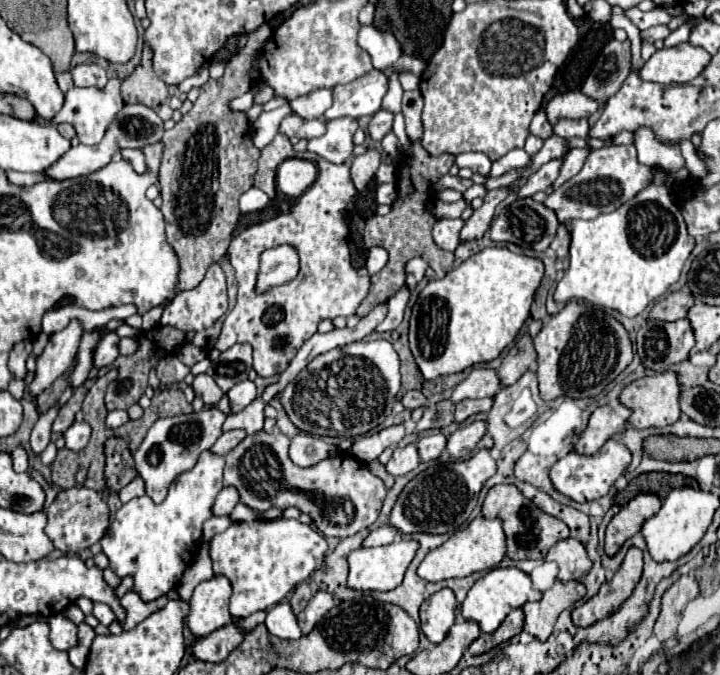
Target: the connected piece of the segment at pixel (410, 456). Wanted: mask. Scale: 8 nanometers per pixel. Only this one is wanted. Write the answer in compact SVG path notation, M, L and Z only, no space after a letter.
M405 445L405 447L397 447L393 451L393 457L389 459L389 463L385 467L387 467L387 473L391 473L393 477L399 477L399 475L407 475L417 465L419 465L417 447L415 445Z

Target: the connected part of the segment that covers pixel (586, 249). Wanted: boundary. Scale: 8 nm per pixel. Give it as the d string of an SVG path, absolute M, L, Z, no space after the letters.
M649 185L645 191L637 193L631 201L623 203L613 213L599 215L591 221L567 221L567 225L571 229L571 265L563 279L557 283L555 301L583 299L599 307L615 309L623 317L635 317L651 301L659 299L679 279L681 269L695 247L695 239L687 233L679 207L675 205L675 199L665 185Z

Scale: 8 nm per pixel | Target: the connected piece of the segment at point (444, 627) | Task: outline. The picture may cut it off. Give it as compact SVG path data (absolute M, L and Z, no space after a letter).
M441 589L423 601L419 611L421 629L431 643L441 643L445 639L449 627L455 623L455 609L457 601L451 589Z

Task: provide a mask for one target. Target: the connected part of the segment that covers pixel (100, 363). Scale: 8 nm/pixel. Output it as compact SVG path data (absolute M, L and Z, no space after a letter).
M109 331L109 333L101 339L101 343L97 345L93 363L95 363L95 367L101 369L101 367L111 365L117 357L119 357L119 335L117 335L115 331Z

